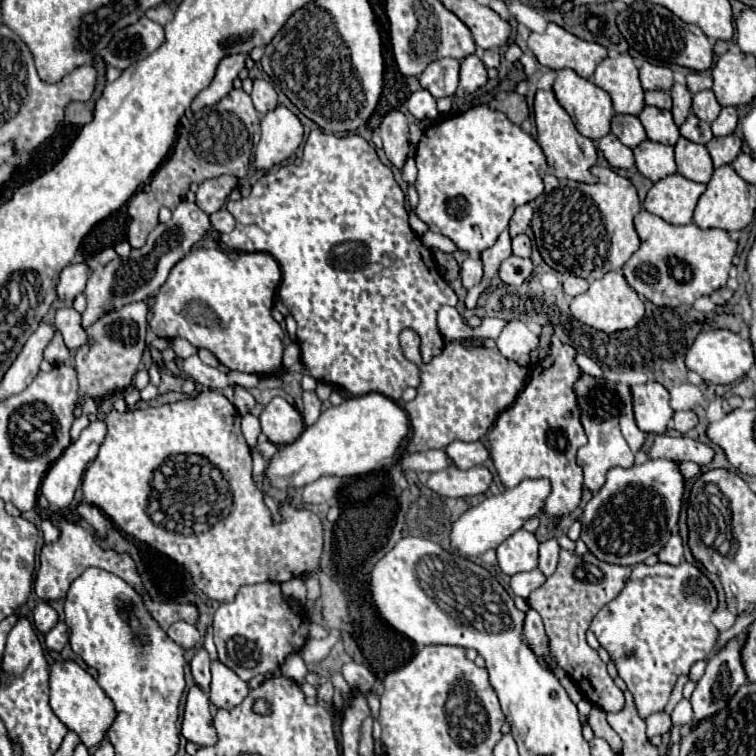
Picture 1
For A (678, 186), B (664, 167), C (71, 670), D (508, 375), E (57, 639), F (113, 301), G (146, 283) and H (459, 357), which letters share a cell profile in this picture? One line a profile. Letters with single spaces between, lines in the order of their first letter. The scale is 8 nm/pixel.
A
B
C
D H
E
F G

